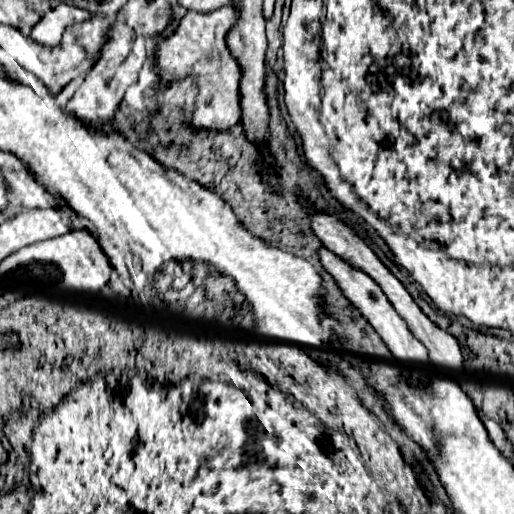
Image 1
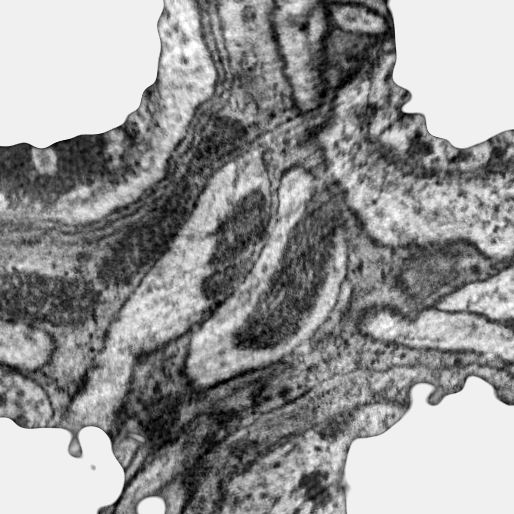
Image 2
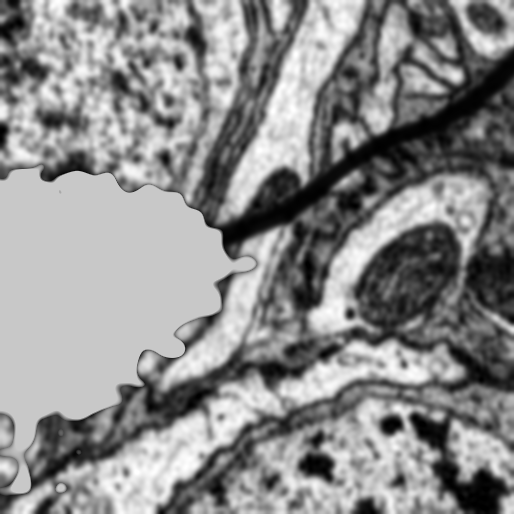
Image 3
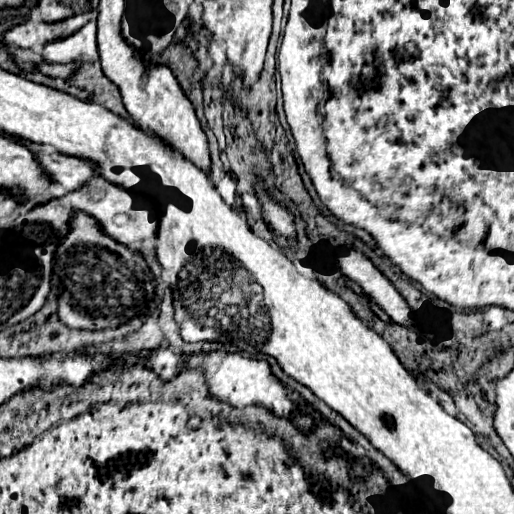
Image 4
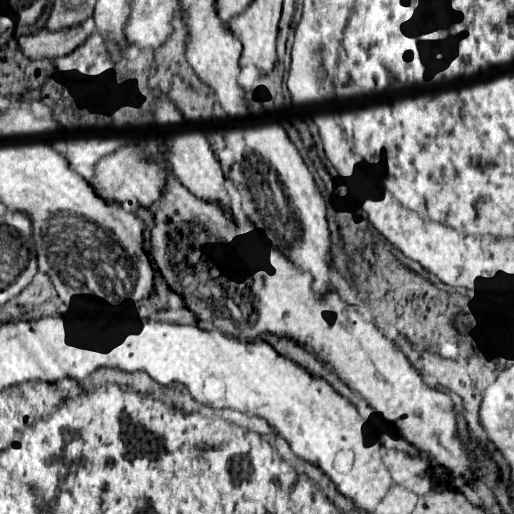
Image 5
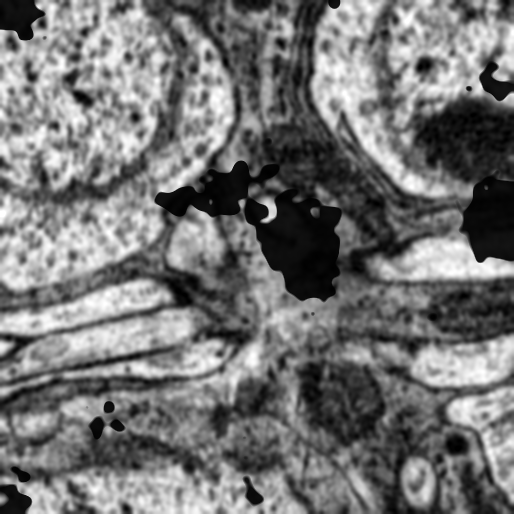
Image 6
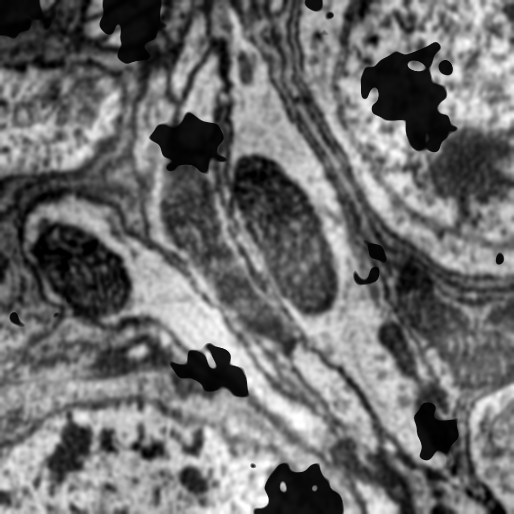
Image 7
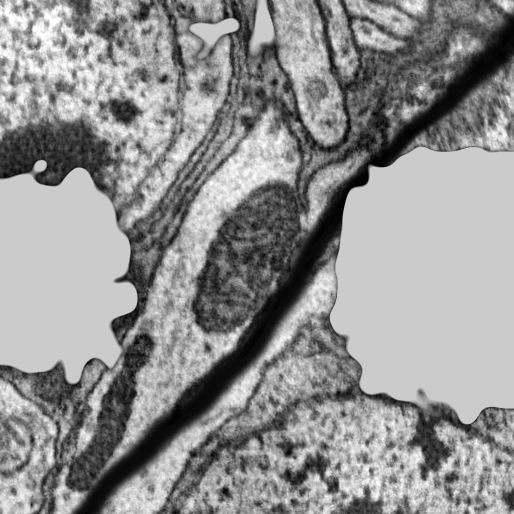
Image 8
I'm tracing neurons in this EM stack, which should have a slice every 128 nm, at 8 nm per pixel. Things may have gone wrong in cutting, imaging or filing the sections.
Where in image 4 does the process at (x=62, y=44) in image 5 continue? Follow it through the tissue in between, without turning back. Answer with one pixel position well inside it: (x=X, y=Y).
(x=33, y=34)

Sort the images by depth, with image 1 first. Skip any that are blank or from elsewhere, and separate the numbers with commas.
1, 4, 5, 3, 7, 8, 2, 6

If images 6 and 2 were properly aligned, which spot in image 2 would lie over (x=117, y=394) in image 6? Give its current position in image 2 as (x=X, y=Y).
(x=393, y=381)

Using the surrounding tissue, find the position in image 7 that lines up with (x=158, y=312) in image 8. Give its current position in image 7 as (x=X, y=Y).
(x=370, y=300)

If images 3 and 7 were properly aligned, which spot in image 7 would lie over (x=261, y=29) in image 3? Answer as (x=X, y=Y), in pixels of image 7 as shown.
(x=279, y=31)

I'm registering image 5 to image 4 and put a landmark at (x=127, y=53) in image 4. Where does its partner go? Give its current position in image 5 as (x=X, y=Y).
(x=123, y=67)

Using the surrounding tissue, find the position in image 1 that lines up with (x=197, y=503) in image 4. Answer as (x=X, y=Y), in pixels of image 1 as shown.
(x=198, y=499)

